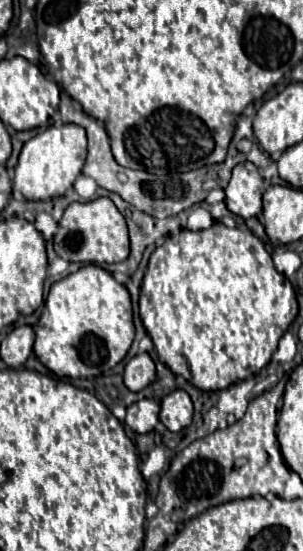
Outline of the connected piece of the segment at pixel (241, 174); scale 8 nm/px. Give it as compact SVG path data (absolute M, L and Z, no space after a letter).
M243 162L233 168L233 176L225 188L225 204L235 216L259 216L263 192L265 184L257 166L251 162Z

